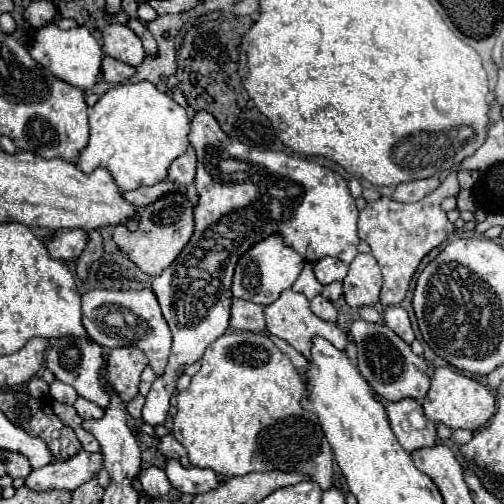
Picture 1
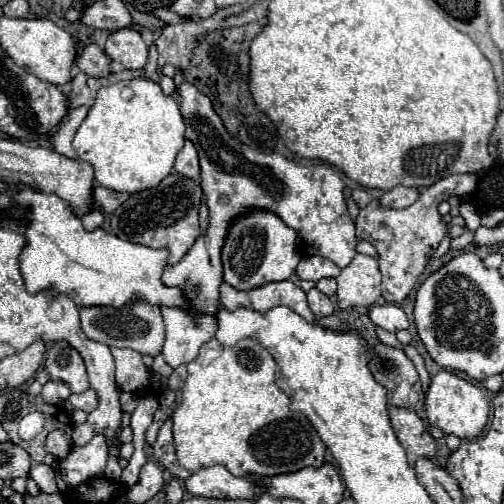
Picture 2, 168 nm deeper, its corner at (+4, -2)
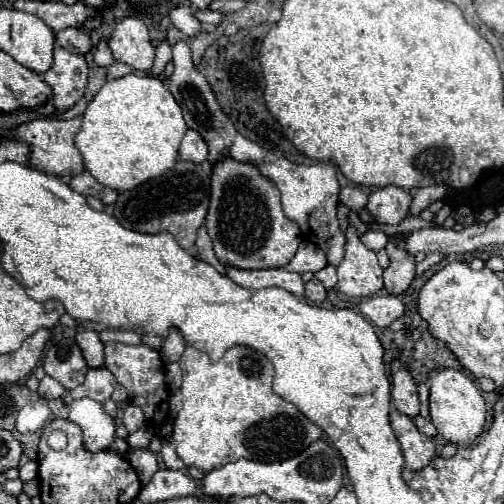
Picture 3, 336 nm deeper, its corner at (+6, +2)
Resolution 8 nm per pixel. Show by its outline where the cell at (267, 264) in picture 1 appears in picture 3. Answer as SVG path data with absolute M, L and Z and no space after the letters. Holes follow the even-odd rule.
M222 158L212 166L212 198L206 230L212 236L218 260L246 270L286 266L302 242L298 224L282 212L276 184L262 176L254 164L232 158Z

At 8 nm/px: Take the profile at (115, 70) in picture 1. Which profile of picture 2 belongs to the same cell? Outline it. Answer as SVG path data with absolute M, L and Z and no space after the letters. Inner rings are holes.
M96 44L80 48L76 64L84 74L92 78L106 78L112 74L112 66L110 66L112 60Z

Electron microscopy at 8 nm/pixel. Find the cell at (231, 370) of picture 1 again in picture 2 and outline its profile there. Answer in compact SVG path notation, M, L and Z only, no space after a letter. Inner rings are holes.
M216 338L200 348L196 360L188 364L188 378L182 386L182 400L172 414L174 444L180 466L196 472L214 464L222 464L234 476L278 476L298 472L302 468L320 468L324 464L326 446L302 412L292 412L290 398L276 384L276 360L254 338L244 338L230 348L222 348Z

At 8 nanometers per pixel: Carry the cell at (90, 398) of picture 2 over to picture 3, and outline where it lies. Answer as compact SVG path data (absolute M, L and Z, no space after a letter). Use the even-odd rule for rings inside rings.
M100 366L100 368L88 368L88 374L86 374L86 380L72 390L72 398L74 400L80 400L84 396L104 404L112 392L116 388L116 378L112 376L112 372L108 372L106 366Z

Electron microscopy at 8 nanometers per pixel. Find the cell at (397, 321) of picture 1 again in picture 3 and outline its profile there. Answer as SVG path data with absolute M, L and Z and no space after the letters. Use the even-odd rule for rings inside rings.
M382 294L382 296L366 298L364 302L360 302L360 312L366 314L376 326L386 328L404 314L404 304L394 294Z

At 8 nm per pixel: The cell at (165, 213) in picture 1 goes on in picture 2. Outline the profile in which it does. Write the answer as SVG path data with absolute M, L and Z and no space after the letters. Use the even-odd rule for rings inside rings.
M172 172L158 186L142 190L134 194L130 200L126 200L112 214L110 228L116 236L122 236L122 240L130 240L134 244L146 244L148 248L166 248L168 266L174 266L200 236L198 208L202 198L204 198L202 188L194 180Z

